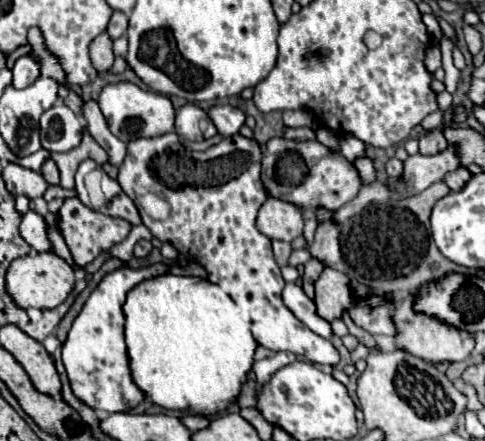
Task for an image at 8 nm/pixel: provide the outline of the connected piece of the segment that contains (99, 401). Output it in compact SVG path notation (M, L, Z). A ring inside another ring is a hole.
M155 264L149 268L119 268L111 274L107 274L99 286L91 292L85 306L81 308L79 316L75 318L69 336L63 344L63 364L73 388L73 394L83 400L87 406L91 406L97 412L125 412L135 408L145 396L141 396L141 390L129 380L129 364L125 360L125 338L123 338L123 322L125 316L121 316L121 304L125 302L125 296L133 284L139 284L141 280L147 280L149 276L159 276L161 272L167 272L165 266Z

